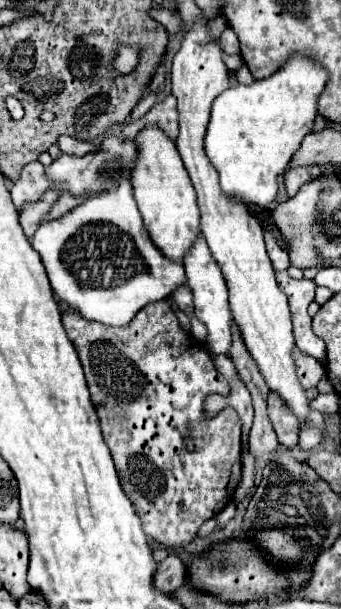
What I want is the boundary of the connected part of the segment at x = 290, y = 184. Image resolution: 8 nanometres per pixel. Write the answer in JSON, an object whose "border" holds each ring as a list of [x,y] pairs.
{"border":[[[291,166],[285,172],[285,188],[289,196],[295,196],[295,192],[309,180],[315,180],[323,172],[321,166]]]}

